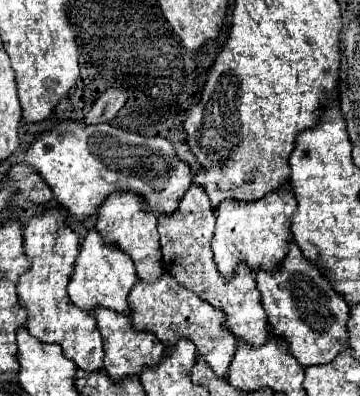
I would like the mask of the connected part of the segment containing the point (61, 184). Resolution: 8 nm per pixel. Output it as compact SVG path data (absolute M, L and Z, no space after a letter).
M55 120L49 130L33 138L23 158L51 186L57 202L79 220L97 214L97 206L115 188L139 192L151 212L171 212L193 180L191 168L175 156L169 140L145 138L111 124L91 126L83 120Z

